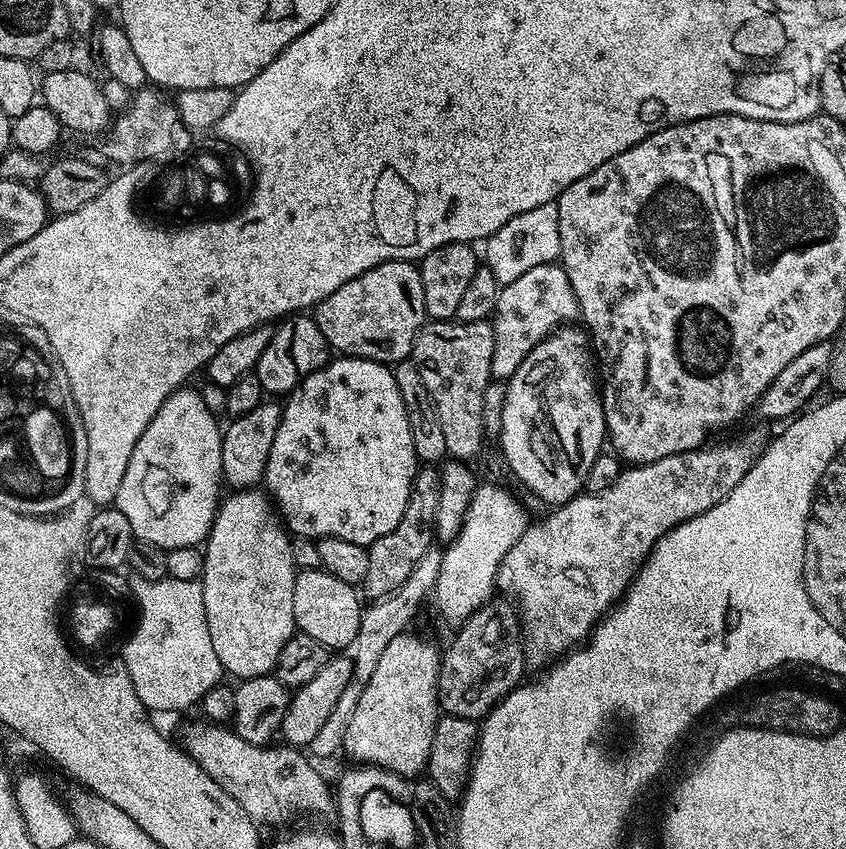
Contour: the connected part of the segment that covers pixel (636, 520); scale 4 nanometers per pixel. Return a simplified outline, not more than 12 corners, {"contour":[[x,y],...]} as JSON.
{"contour":[[769,443],[625,467],[529,523],[497,589],[525,661],[587,640],[653,546]]}

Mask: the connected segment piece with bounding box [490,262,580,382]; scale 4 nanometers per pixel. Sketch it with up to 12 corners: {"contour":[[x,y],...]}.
{"contour":[[559,262],[503,285],[493,381],[579,314]]}

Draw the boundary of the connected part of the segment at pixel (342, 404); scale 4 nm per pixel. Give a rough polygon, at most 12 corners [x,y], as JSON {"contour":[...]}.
{"contour":[[387,363],[287,397],[263,483],[293,537],[370,545],[418,471]]}

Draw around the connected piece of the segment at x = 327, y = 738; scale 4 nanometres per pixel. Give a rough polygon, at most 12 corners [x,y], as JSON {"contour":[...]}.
{"contour":[[428,548],[394,594],[361,611],[352,684],[306,746],[317,761],[343,749],[362,690],[386,645],[409,631],[442,570]]}

